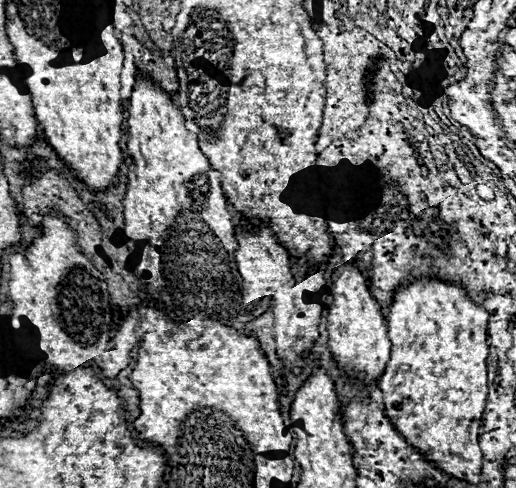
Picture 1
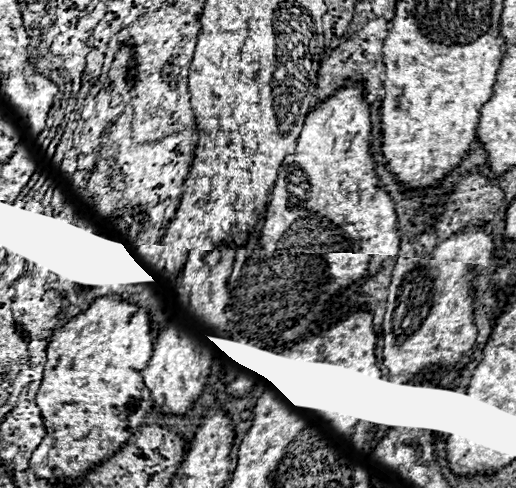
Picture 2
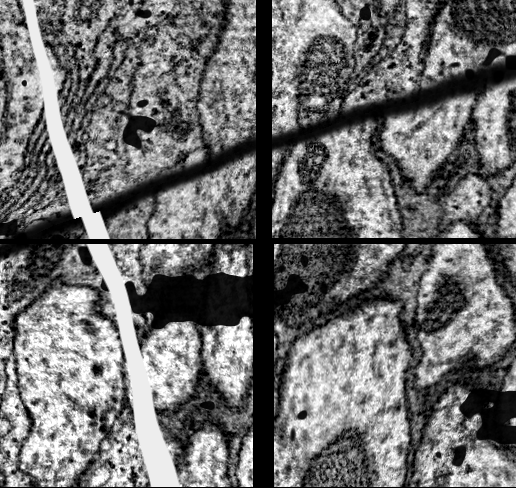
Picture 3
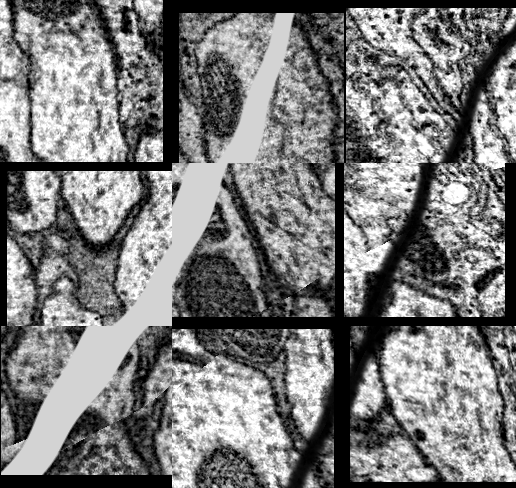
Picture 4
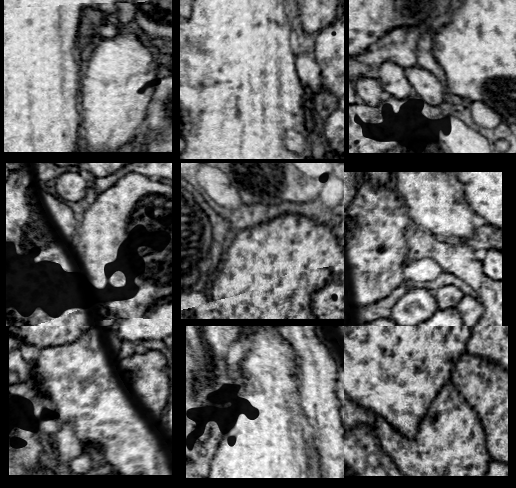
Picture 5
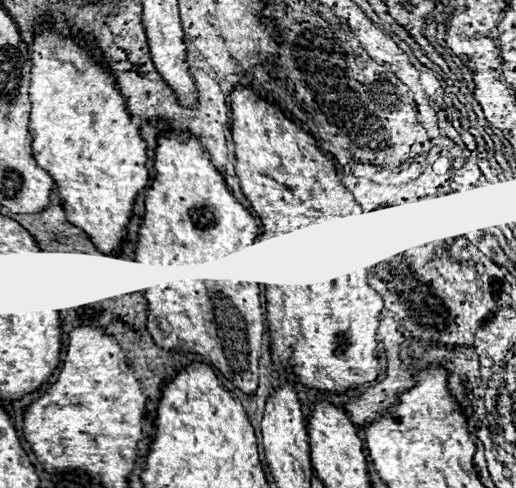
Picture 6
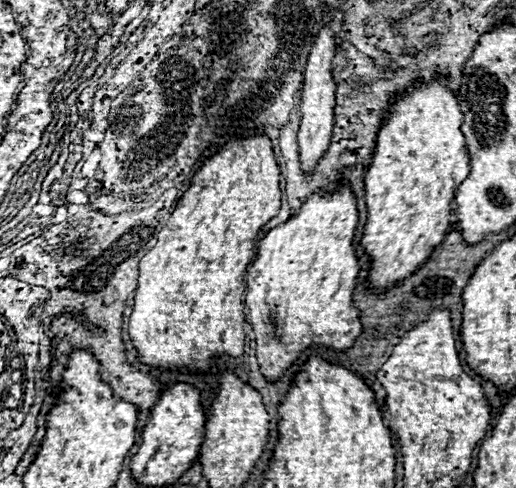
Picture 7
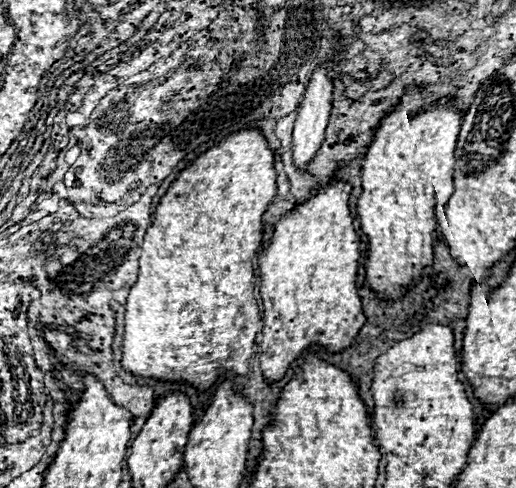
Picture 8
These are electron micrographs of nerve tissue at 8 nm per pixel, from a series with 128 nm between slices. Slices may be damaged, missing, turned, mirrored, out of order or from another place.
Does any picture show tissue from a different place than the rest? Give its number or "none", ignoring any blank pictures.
5

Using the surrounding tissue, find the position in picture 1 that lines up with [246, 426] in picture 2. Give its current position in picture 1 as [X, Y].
[283, 411]

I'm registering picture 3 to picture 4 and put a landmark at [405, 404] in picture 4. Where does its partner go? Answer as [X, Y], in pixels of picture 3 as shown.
[109, 405]

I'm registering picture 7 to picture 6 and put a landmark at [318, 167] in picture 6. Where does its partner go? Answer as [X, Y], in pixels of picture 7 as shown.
[205, 172]

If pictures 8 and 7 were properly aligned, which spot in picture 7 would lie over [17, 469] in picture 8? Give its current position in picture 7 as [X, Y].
[2, 469]

